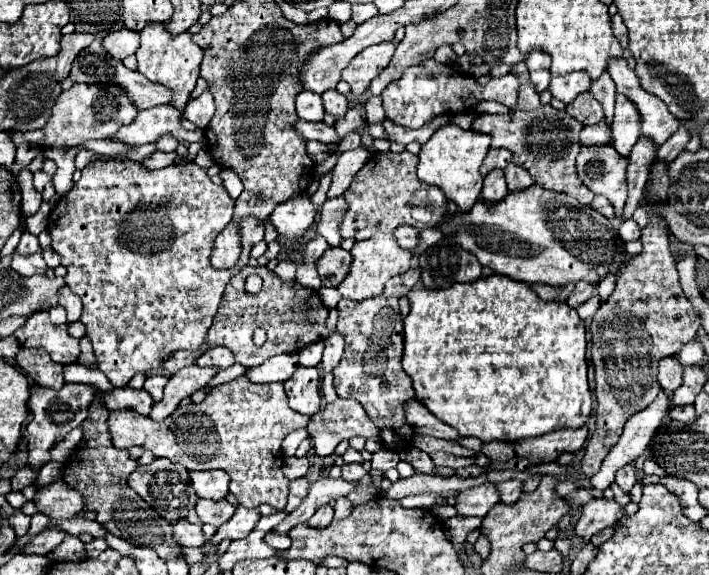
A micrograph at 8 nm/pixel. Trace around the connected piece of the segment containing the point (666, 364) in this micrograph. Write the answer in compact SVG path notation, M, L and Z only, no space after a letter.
M665 356L665 360L661 360L659 364L659 384L665 392L673 392L681 386L683 380L683 366L679 362L679 358L675 356Z

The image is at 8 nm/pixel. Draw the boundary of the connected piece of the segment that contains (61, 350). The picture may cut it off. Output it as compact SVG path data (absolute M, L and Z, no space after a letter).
M37 312L29 316L27 322L15 332L17 340L25 348L43 348L57 364L77 362L79 356L79 340L69 336L67 326L53 326L49 322L49 314Z

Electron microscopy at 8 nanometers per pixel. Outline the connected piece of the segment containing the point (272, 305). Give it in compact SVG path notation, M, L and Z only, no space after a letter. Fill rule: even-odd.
M245 266L241 268L239 274L235 274L229 280L221 300L221 308L213 320L213 326L209 328L203 350L211 346L227 346L239 364L253 368L263 364L271 356L285 354L285 352L299 352L307 344L327 338L333 332L325 328L327 316L329 316L329 310L321 304L321 298L315 290L303 288L297 282L285 284L265 266L257 266L257 268ZM249 274L257 274L263 278L263 290L257 296L249 296L243 288L245 278ZM255 328L263 328L267 332L267 340L261 348L253 344Z

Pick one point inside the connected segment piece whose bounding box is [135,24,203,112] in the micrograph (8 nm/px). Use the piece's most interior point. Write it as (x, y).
(174, 61)

